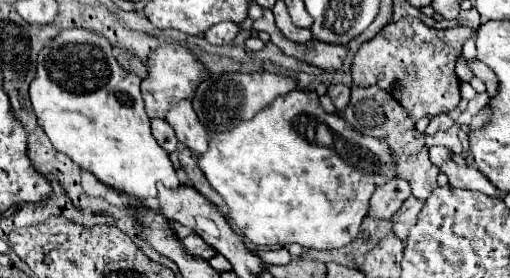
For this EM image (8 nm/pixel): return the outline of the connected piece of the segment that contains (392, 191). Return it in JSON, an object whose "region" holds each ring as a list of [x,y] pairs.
{"region":[[[402,178],[388,182],[386,186],[380,186],[372,198],[370,198],[370,208],[368,214],[370,218],[378,218],[378,220],[390,220],[402,206],[402,202],[412,194],[410,184]]]}

